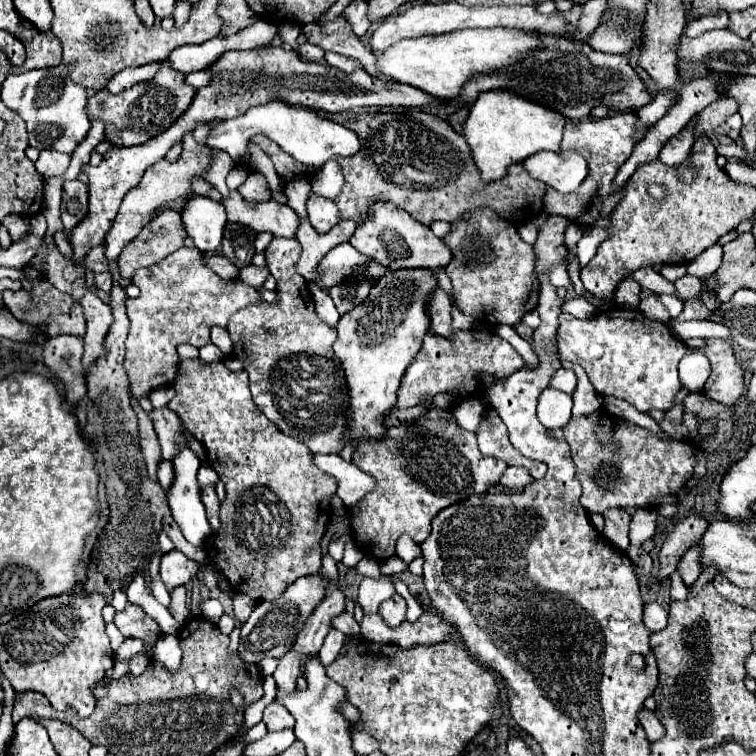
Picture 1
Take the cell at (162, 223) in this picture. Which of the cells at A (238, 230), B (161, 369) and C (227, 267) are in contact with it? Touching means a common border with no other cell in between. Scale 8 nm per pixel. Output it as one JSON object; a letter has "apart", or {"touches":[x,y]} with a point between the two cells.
{"A":"apart","B":{"touches":[169,255]},"C":"apart"}

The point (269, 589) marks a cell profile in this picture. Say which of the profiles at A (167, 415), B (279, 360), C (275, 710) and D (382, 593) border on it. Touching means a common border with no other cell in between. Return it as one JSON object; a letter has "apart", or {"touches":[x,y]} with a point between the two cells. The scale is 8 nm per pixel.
{"A":{"touches":[175,413]},"B":{"touches":[270,419]},"C":"apart","D":"apart"}

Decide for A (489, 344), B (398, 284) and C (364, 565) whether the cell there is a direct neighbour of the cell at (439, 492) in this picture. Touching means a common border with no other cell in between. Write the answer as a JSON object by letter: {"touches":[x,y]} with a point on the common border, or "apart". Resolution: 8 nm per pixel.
{"A":{"touches":[424,396]},"B":{"touches":[373,436]},"C":{"touches":[373,558]}}

